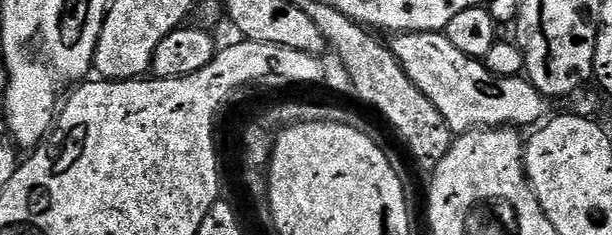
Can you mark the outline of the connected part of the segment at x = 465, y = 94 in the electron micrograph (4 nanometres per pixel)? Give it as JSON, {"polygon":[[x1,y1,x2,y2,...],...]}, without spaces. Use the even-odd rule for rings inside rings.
{"polygon":[[396,33,392,38,395,39,390,39,391,50,405,68,409,80,413,80,413,84,429,96,433,108,445,116,452,135,484,128,534,127,548,117,549,99,526,77,502,78,489,72,480,59,465,56,461,48,453,48,446,33]]}

